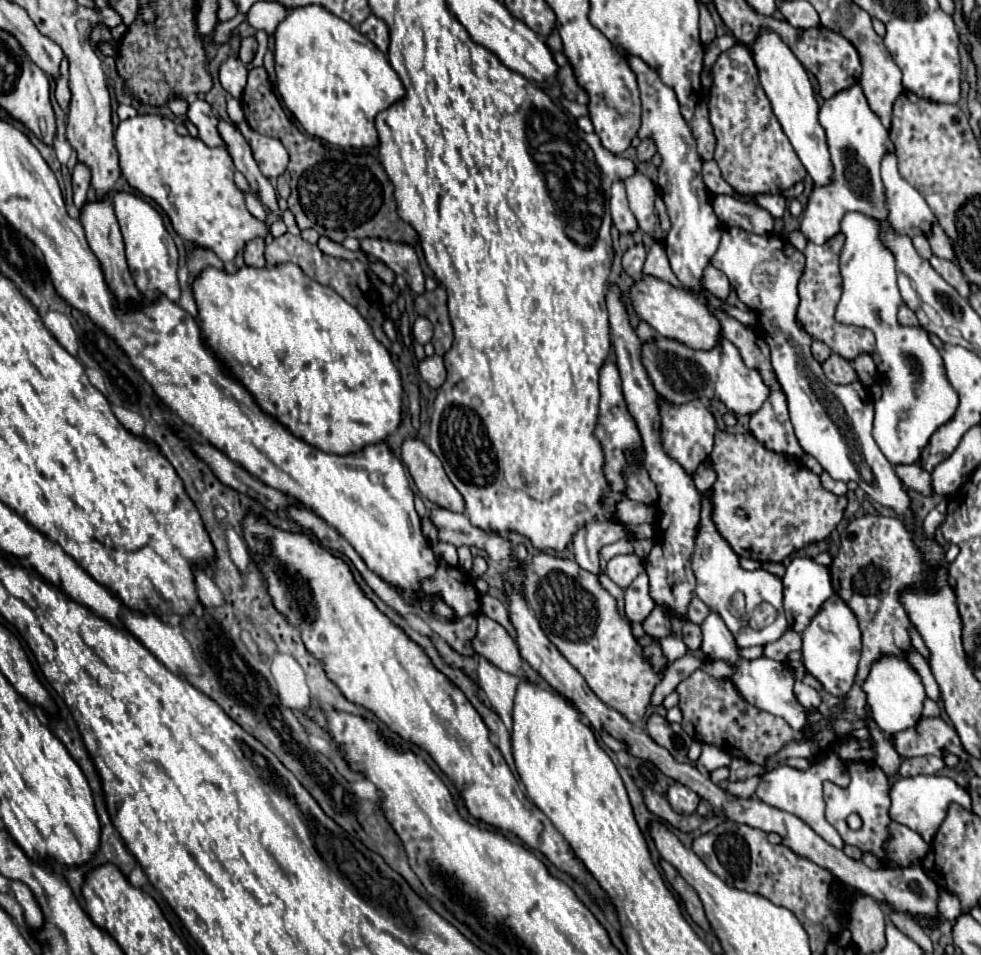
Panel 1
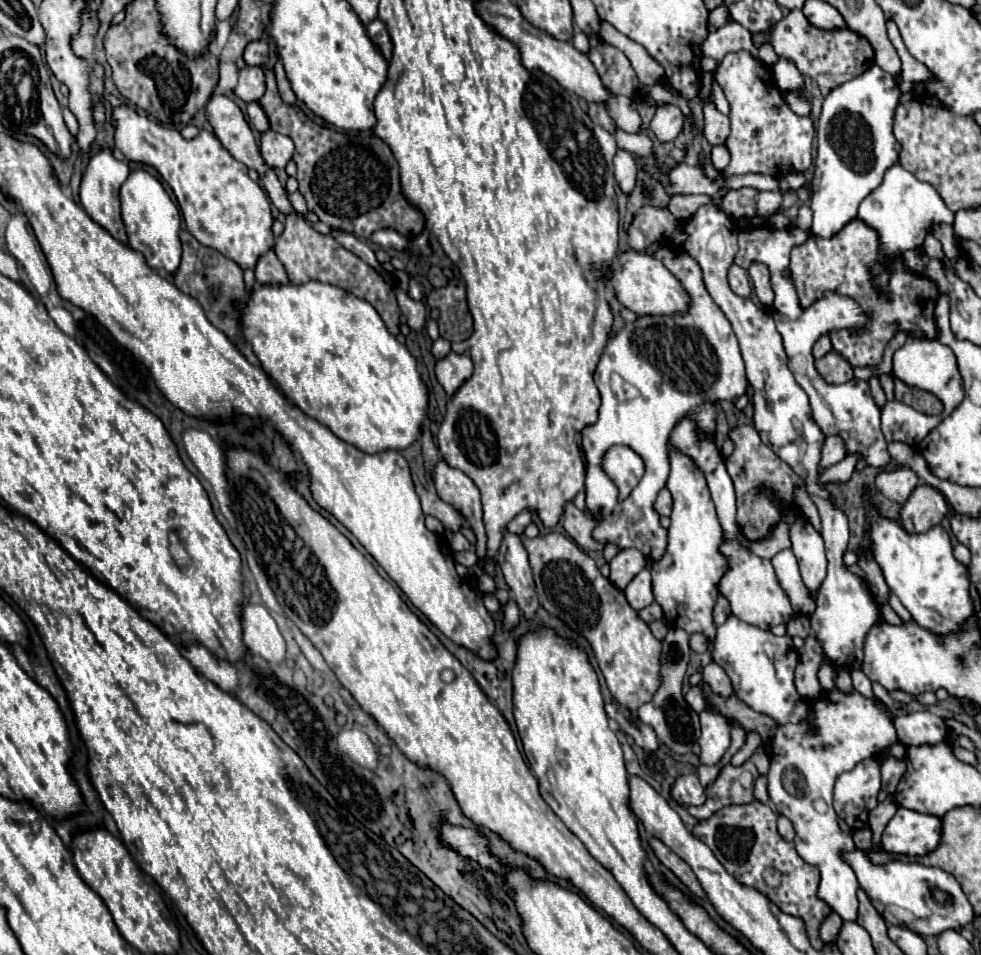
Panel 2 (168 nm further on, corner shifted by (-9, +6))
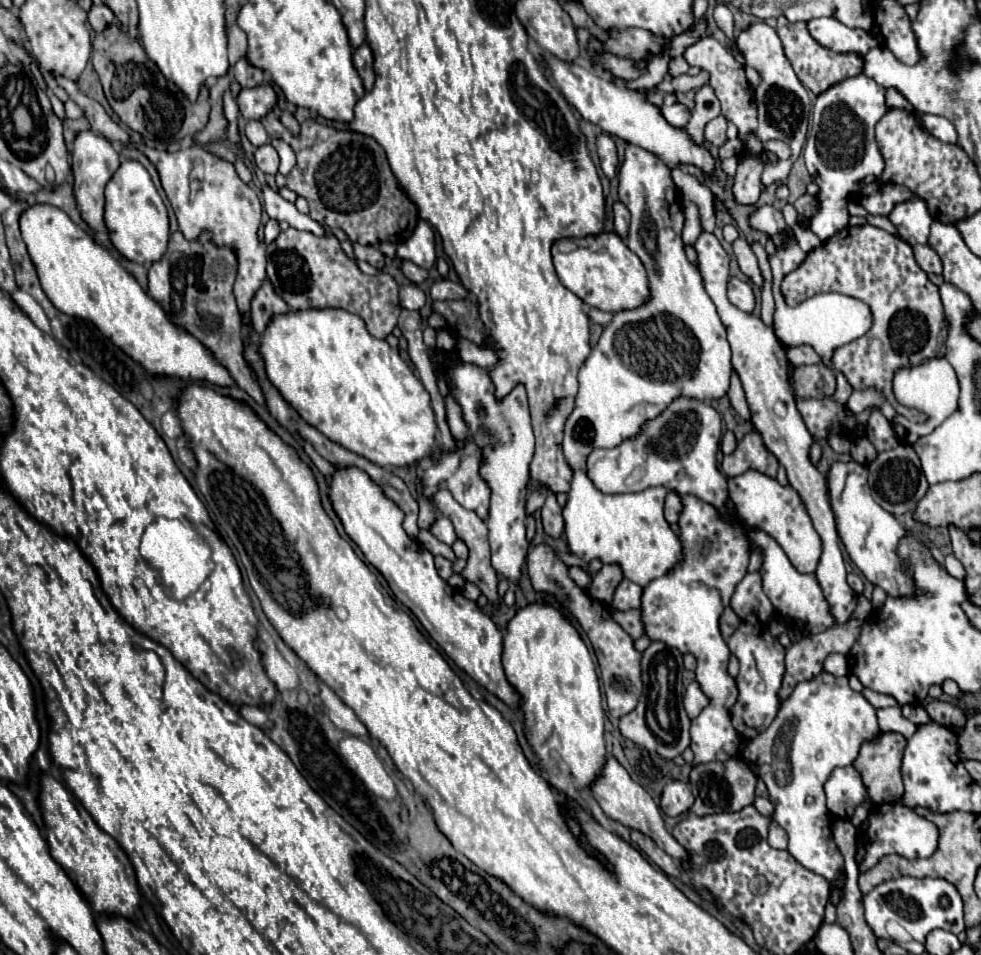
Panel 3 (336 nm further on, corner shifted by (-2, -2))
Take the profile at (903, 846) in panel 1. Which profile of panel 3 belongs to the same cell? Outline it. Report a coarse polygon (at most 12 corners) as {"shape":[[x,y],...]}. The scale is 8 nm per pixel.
{"shape":[[879,804],[857,842],[859,870],[887,854],[929,858],[937,826],[901,804]]}

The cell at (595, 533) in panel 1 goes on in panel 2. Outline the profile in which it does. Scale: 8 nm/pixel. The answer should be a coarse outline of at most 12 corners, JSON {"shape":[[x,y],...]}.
{"shape":[[564,504],[562,528],[584,550],[602,550],[592,538],[594,520]]}

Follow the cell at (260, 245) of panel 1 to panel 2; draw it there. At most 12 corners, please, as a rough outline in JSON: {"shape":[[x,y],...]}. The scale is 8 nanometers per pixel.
{"shape":[[274,250],[256,264],[258,284],[288,284]]}

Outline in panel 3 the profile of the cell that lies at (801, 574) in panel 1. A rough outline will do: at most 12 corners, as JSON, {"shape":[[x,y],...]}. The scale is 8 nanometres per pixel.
{"shape":[[759,472],[729,480],[747,530],[763,530],[799,572],[821,540],[791,486]]}

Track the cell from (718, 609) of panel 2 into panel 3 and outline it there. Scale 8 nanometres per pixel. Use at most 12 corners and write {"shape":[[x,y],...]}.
{"shape":[[727,606],[719,618],[723,638],[729,638],[741,620]]}

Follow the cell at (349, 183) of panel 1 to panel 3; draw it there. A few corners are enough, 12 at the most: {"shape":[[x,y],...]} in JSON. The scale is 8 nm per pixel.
{"shape":[[275,110],[293,148],[287,188],[351,242],[401,244],[419,220],[383,148],[365,134]]}

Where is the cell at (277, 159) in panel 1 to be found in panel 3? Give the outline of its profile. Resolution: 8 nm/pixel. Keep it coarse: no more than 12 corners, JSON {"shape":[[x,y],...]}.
{"shape":[[271,144],[257,148],[255,162],[265,174],[277,174],[279,156]]}

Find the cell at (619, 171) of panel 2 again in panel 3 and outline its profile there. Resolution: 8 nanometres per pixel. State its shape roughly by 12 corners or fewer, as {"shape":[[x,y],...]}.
{"shape":[[599,134],[597,152],[609,180],[619,168],[617,146],[609,134]]}

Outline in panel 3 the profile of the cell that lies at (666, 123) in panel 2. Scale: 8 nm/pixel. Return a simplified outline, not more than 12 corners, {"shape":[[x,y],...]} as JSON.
{"shape":[[683,104],[661,106],[673,128],[685,128],[691,112]]}

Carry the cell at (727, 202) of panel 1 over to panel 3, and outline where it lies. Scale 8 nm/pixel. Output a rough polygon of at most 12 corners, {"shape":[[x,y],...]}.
{"shape":[[747,156],[733,180],[737,204],[757,204],[763,160]]}

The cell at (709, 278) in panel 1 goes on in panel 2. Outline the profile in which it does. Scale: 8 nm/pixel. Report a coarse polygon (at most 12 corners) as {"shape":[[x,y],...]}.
{"shape":[[732,266],[728,282],[734,294],[748,298],[752,288],[748,272]]}

